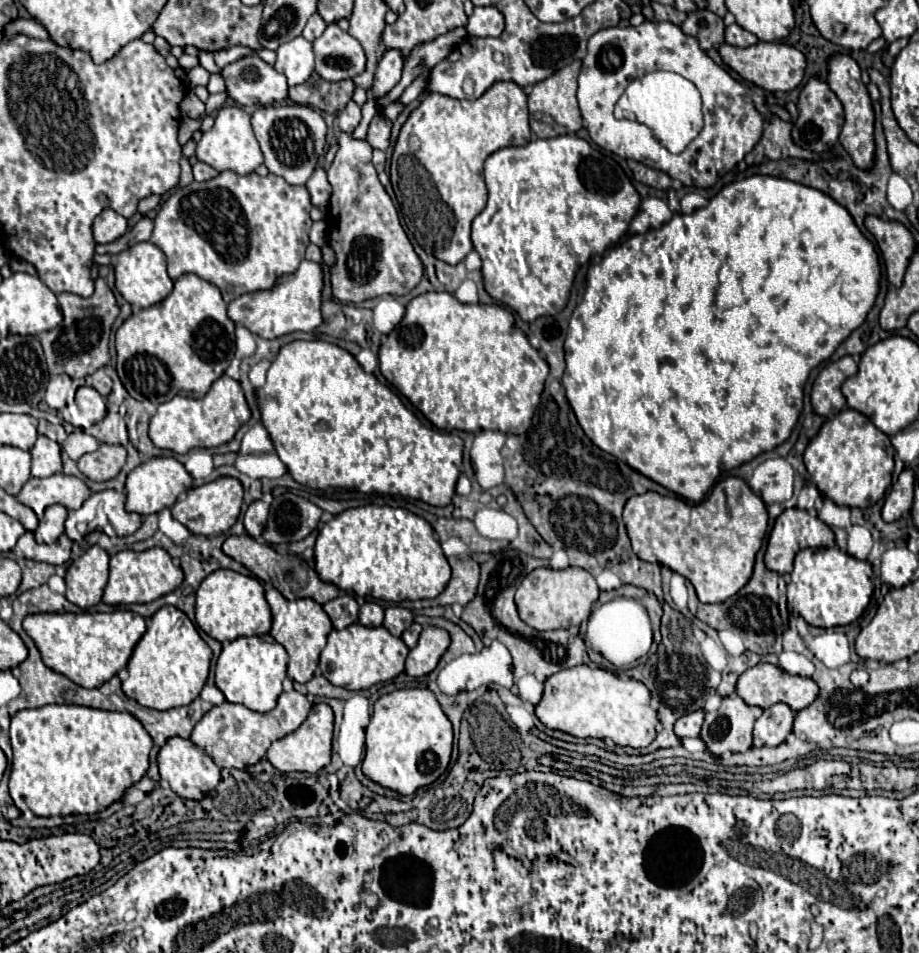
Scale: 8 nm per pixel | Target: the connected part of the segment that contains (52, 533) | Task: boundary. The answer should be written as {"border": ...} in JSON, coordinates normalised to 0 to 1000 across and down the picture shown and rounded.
{"border":[[[66,529],[53,531],[53,533],[49,535],[47,544],[42,546],[40,556],[36,558],[36,560],[38,560],[38,567],[40,567],[40,569],[49,569],[49,571],[58,571],[58,569],[71,558],[71,554],[69,554],[71,544],[73,544],[71,531],[66,531]]]}

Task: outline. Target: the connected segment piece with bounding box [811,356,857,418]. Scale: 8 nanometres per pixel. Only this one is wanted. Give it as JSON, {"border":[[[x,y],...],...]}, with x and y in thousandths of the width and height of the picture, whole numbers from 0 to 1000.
{"border":[[[917,374],[911,380],[898,384],[885,401],[882,424],[891,437],[909,437],[919,426],[919,416],[915,413],[915,403],[919,397],[933,390],[933,382],[926,374]]]}

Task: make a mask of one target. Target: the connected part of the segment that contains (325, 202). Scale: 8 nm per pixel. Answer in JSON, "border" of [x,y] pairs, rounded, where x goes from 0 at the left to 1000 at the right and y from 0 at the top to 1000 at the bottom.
{"border":[[[345,174],[345,178],[341,180],[341,185],[336,187],[336,191],[332,193],[336,204],[338,204],[338,214],[345,218],[356,218],[358,216],[358,208],[360,208],[360,195],[356,191],[356,183],[349,174]]]}

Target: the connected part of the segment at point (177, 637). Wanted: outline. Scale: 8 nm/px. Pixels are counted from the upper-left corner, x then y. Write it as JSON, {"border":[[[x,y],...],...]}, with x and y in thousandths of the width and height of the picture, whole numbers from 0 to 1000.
{"border":[[[177,636],[169,642],[169,646],[164,646],[160,663],[140,690],[140,711],[134,716],[134,726],[138,732],[145,732],[153,741],[166,745],[203,741],[217,730],[227,709],[227,697],[230,680],[217,667],[210,653],[190,636]]]}

